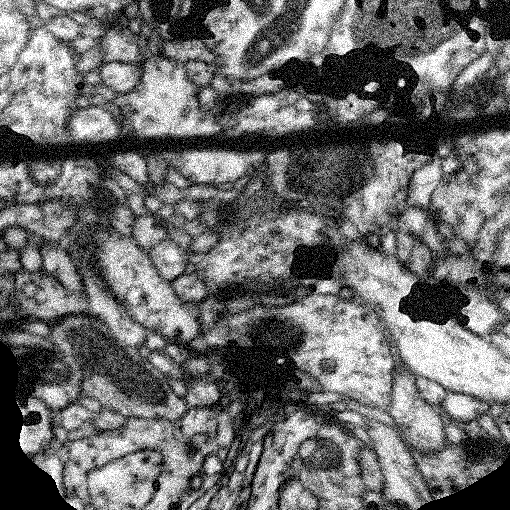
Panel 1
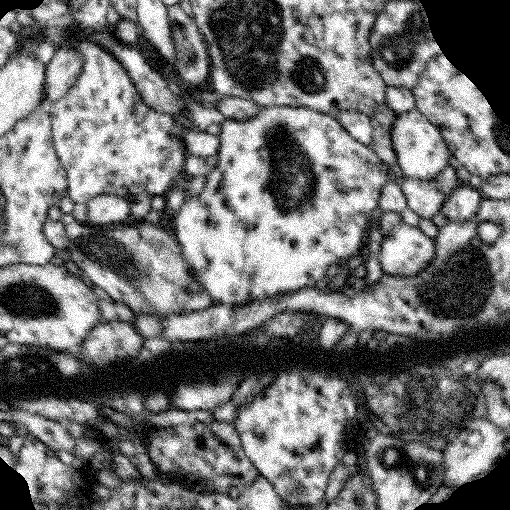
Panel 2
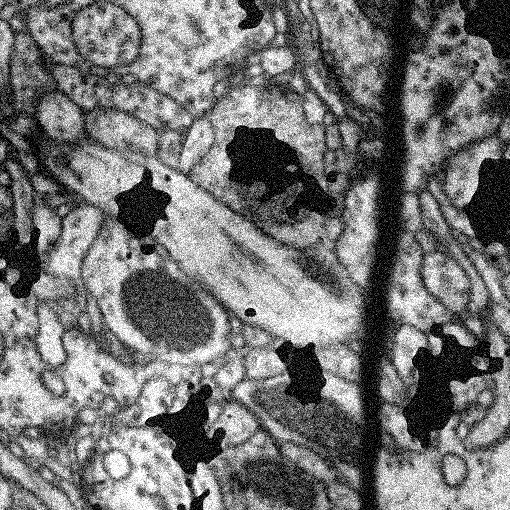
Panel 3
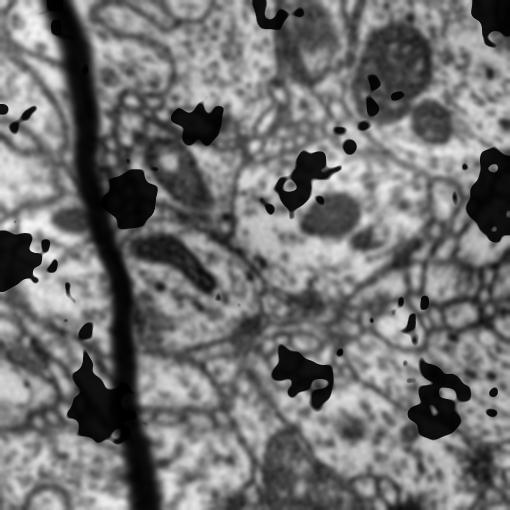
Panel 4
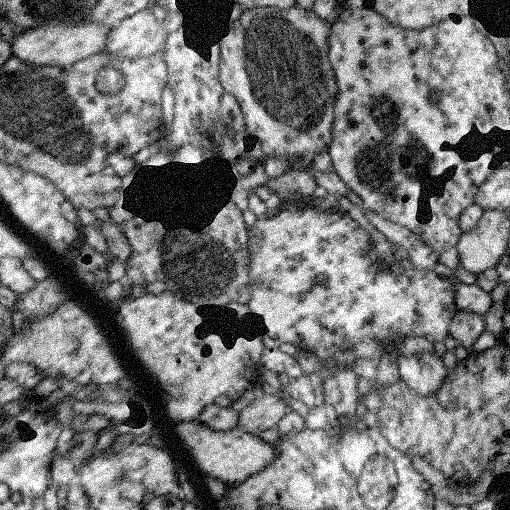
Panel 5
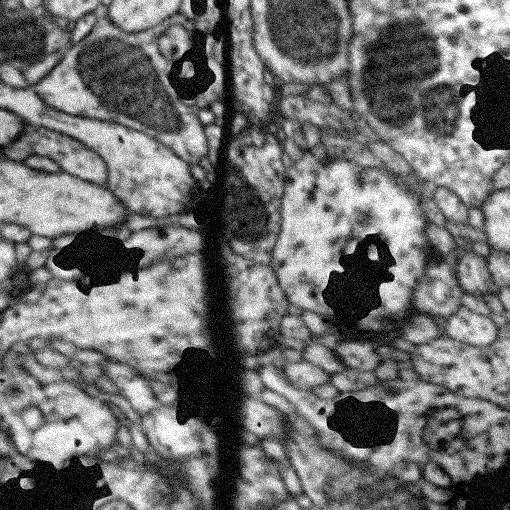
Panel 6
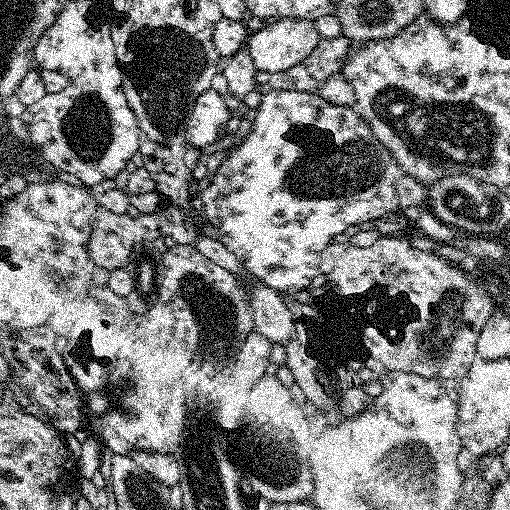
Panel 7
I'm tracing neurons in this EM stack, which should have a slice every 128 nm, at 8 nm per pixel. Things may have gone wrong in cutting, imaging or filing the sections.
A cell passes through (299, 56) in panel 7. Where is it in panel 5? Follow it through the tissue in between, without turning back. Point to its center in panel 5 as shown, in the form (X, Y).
(479, 250)

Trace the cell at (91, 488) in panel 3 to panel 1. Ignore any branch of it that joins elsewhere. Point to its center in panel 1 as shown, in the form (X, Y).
(185, 451)

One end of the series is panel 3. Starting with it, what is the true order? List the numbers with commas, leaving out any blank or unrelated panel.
3, 1, 5, 6, 4, 2, 7

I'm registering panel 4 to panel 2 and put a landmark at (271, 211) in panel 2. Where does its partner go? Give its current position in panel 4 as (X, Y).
(299, 218)

